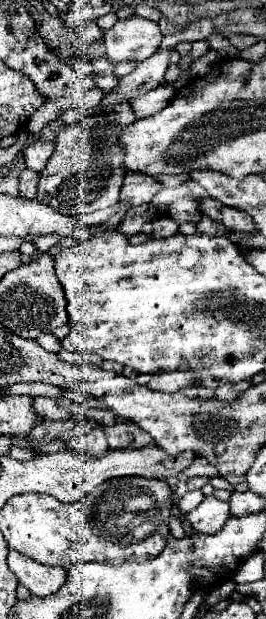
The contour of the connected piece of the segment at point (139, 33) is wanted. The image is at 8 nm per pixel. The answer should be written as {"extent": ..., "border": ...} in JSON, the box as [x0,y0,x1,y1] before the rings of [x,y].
{"extent":[104,16,162,62],"border":[[[130,16],[118,20],[110,30],[104,32],[106,56],[110,62],[136,60],[142,62],[150,58],[162,42],[158,22],[140,16]]]}

